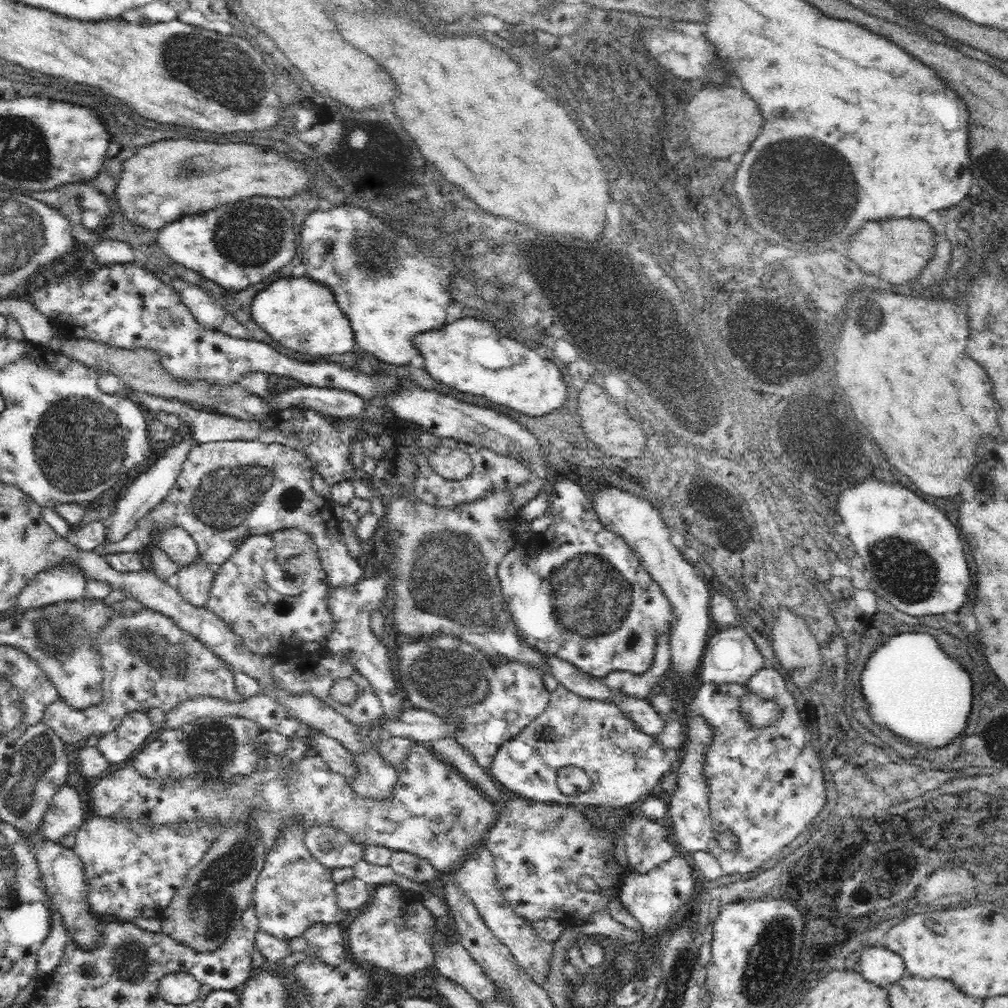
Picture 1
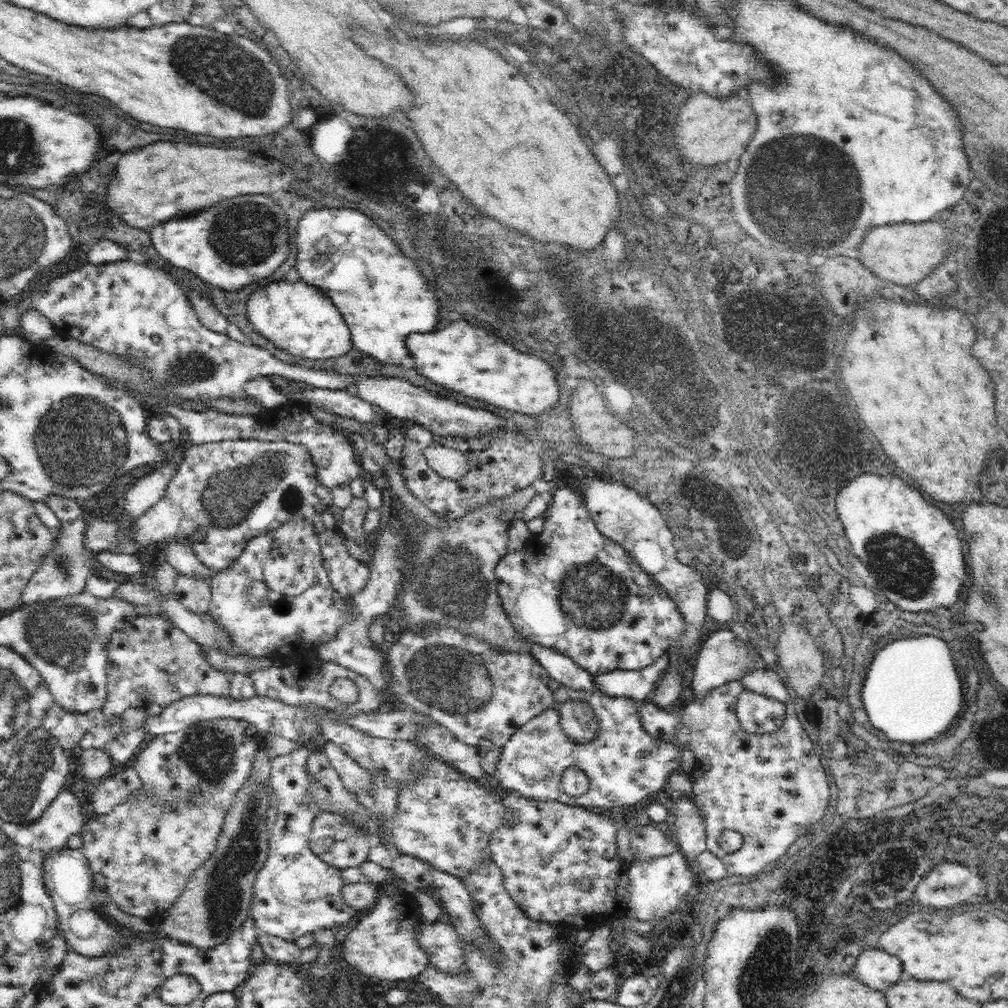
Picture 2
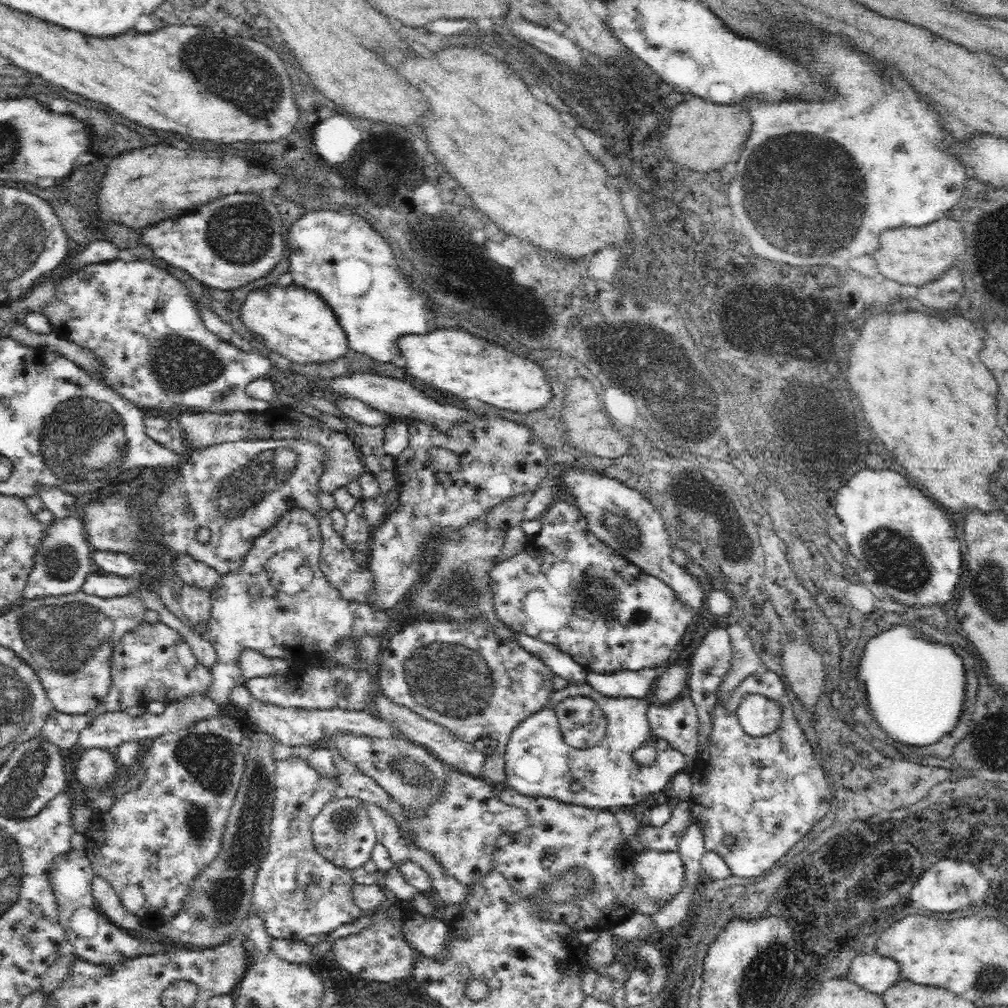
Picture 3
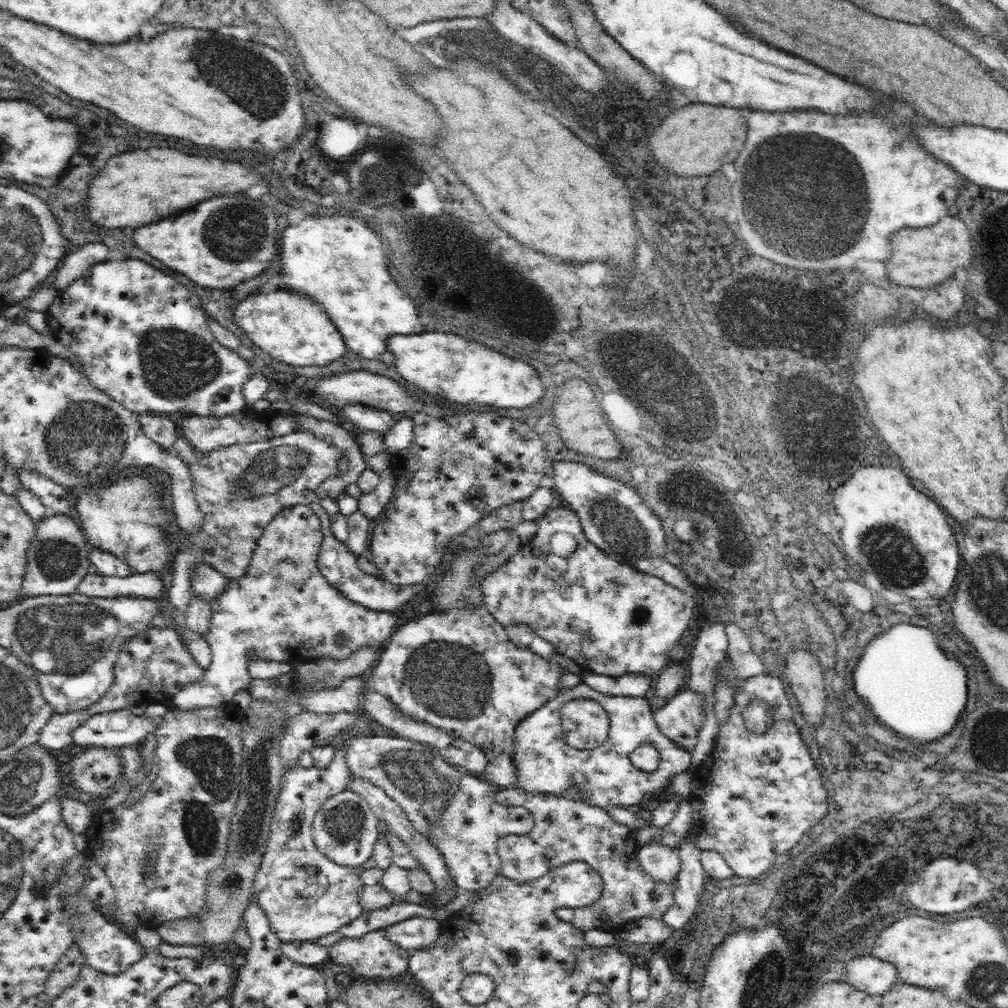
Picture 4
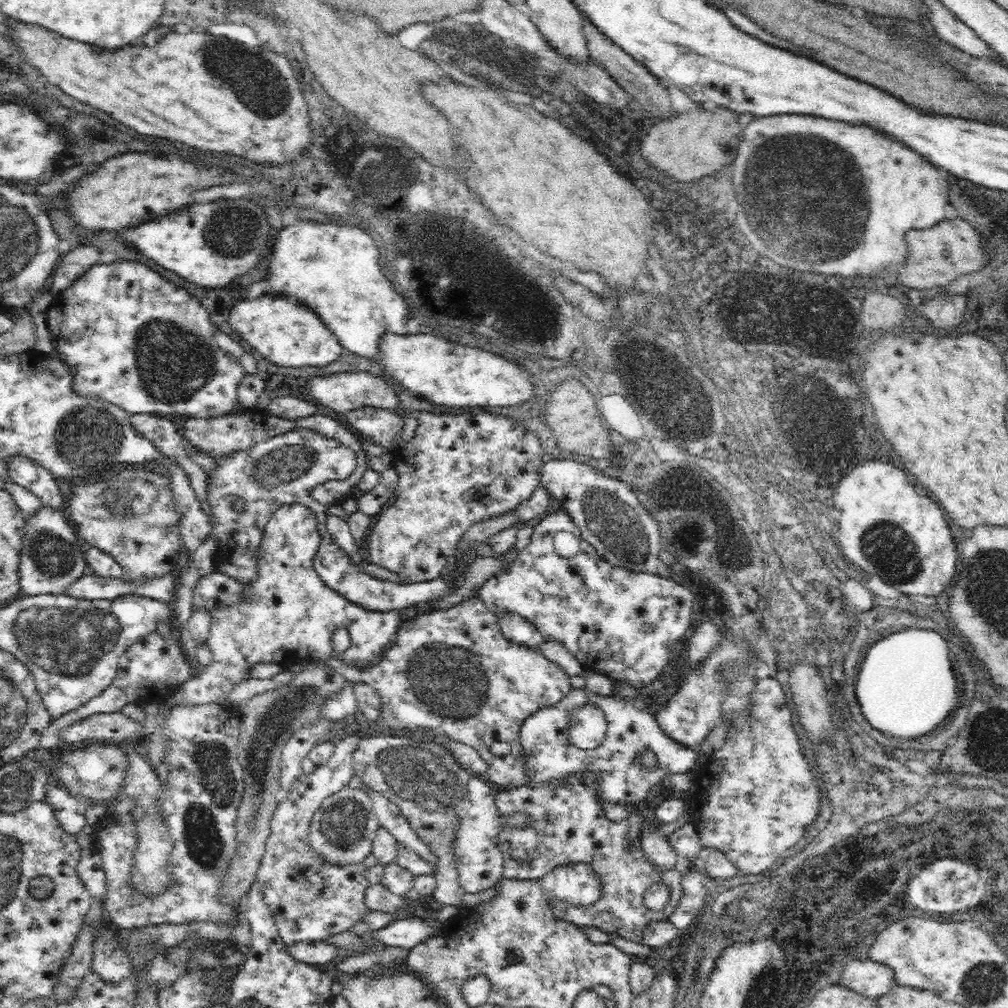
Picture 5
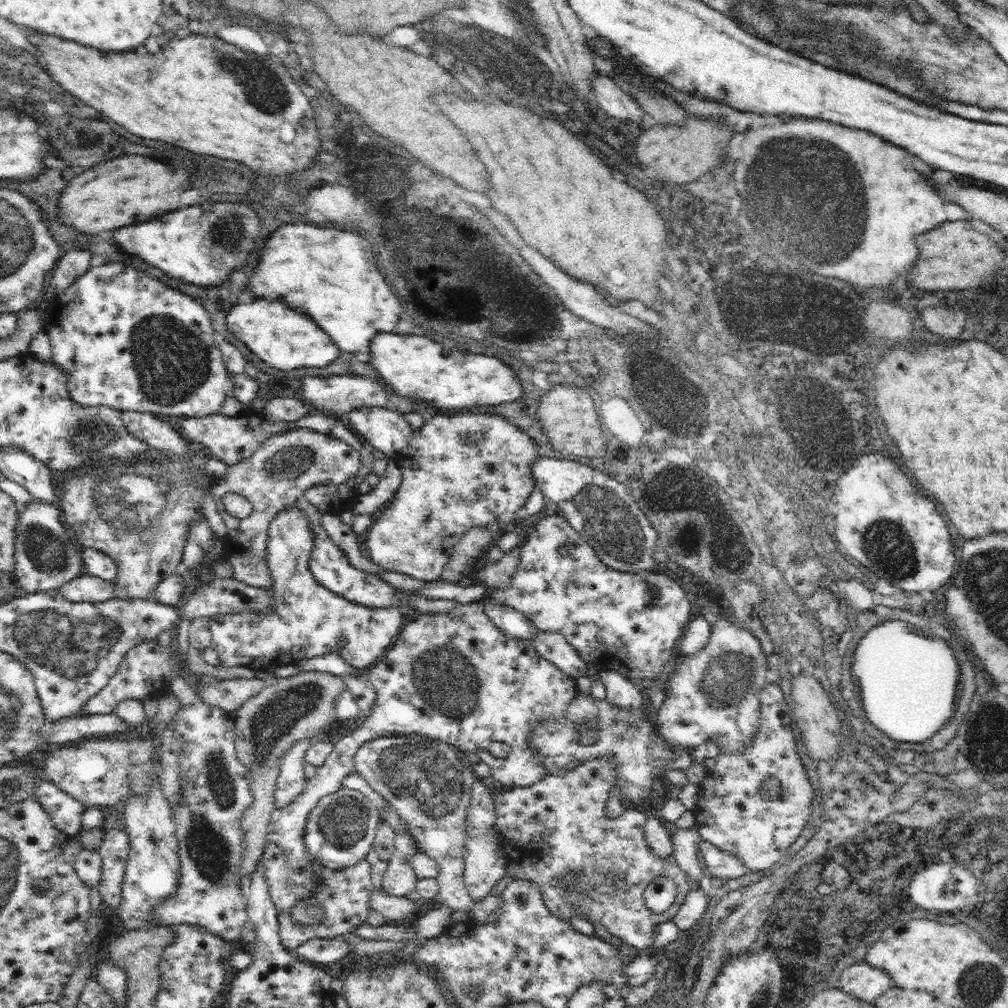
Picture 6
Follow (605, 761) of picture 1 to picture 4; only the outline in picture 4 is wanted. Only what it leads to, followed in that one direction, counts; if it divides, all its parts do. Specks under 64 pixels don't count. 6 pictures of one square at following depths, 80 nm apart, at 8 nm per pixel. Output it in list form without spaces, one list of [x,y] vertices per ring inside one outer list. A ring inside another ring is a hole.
[[[586,671],[582,673],[581,680],[582,682],[572,688],[564,688],[554,699],[549,700],[543,707],[523,718],[516,727],[513,744],[516,773],[519,774],[518,782],[516,782],[517,787],[530,793],[562,794],[570,785],[578,785],[580,791],[584,794],[584,798],[592,805],[602,809],[609,809],[614,806],[628,808],[632,804],[640,804],[640,800],[648,792],[663,788],[674,775],[687,772],[691,764],[691,752],[664,736],[654,720],[653,711],[650,709],[647,698],[647,695],[651,693],[650,675],[628,674],[611,677]],[[590,698],[599,702],[610,716],[609,733],[605,743],[598,748],[578,750],[570,746],[565,739],[565,732],[561,723],[561,708],[565,702]],[[642,743],[652,743],[656,746],[656,750],[660,752],[661,761],[658,769],[654,772],[643,772],[643,770],[634,768],[630,763],[630,752],[634,752],[634,748],[638,748]]]

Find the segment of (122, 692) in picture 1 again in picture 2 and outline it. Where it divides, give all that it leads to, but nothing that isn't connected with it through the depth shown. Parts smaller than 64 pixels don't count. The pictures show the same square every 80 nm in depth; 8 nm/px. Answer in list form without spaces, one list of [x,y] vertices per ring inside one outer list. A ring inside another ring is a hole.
[[[138,615],[134,620],[124,623],[118,630],[110,635],[107,644],[107,697],[102,708],[91,710],[87,713],[73,713],[56,703],[52,703],[48,708],[47,715],[44,717],[43,726],[48,732],[58,739],[60,747],[65,750],[76,751],[78,744],[90,728],[102,726],[108,720],[121,716],[121,714],[130,707],[147,707],[149,703],[159,704],[163,709],[171,702],[183,699],[185,696],[196,694],[212,694],[214,696],[228,696],[230,694],[230,681],[224,671],[218,670],[212,666],[212,663],[206,659],[204,651],[200,645],[189,638],[189,636],[175,625],[162,617],[162,615]]]

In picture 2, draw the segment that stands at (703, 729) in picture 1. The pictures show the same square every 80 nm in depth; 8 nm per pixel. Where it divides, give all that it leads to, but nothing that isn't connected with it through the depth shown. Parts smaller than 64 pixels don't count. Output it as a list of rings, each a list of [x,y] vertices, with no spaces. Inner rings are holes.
[[[690,792],[685,799],[675,801],[674,815],[676,817],[673,835],[679,851],[688,860],[688,866],[698,860],[698,856],[707,850],[704,816],[695,795]]]

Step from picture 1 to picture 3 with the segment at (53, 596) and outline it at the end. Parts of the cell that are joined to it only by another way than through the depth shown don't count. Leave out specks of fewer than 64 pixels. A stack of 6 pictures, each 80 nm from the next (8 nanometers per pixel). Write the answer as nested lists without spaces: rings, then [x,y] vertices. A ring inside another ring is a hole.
[[[68,516],[64,517],[64,520],[54,520],[50,528],[44,530],[40,544],[33,554],[33,570],[28,576],[23,596],[32,600],[78,592],[86,582],[86,578],[95,571],[94,562],[90,560],[90,546],[82,518]]]

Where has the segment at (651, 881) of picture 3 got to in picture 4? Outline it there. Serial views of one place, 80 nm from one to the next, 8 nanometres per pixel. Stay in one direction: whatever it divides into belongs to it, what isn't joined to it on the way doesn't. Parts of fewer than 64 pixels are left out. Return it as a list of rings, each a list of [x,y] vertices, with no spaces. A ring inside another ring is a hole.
[[[652,840],[637,852],[643,871],[656,881],[676,881],[681,868],[678,847],[668,847]]]

